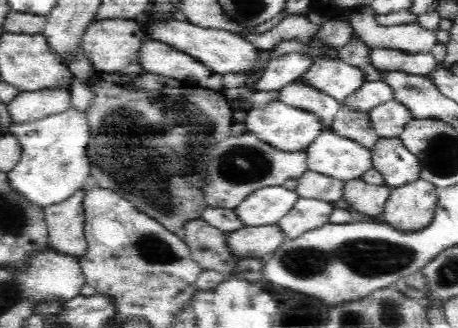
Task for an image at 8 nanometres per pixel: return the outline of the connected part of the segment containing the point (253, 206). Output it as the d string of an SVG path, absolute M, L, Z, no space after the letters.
M283 186L262 187L245 197L234 213L247 227L268 226L278 223L299 198L296 190Z

